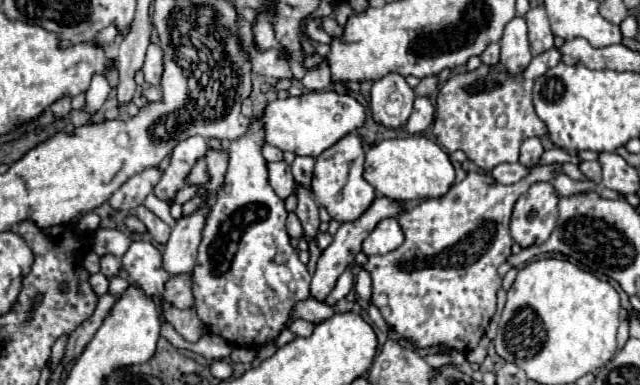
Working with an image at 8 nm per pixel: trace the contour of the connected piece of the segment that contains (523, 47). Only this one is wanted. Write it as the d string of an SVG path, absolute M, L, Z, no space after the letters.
M515 16L503 32L501 44L501 66L511 74L519 76L531 62L529 42L527 42L527 26L523 24L521 16Z

